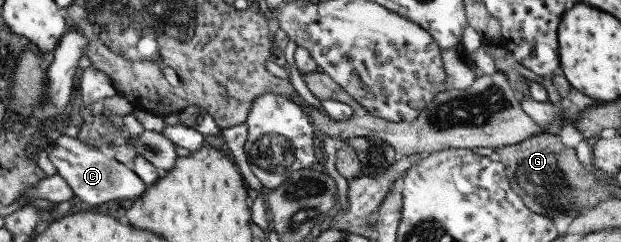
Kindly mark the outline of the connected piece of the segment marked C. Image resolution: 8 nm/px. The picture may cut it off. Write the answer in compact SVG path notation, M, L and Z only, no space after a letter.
M64 133L49 140L46 150L49 161L55 167L55 173L67 182L75 196L91 207L97 207L108 201L121 201L121 199L135 201L147 188L133 170L115 160L109 152L83 144Z

